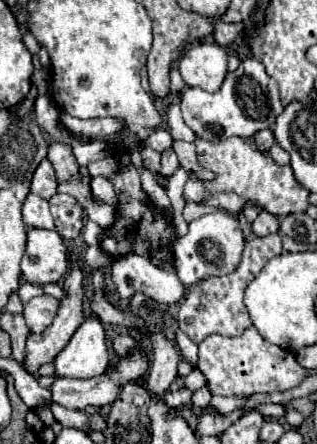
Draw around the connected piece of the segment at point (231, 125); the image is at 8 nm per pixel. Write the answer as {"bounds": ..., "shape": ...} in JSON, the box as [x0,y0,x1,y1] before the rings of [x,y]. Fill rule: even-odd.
{"bounds":[181,59,283,143],"shape":[[[245,59],[237,71],[225,75],[221,89],[215,93],[207,93],[197,87],[185,87],[181,93],[181,111],[185,125],[199,139],[217,143],[233,135],[247,139],[263,129],[271,129],[277,115],[281,115],[283,105],[279,99],[277,81],[265,73],[265,67],[257,59]]]}

